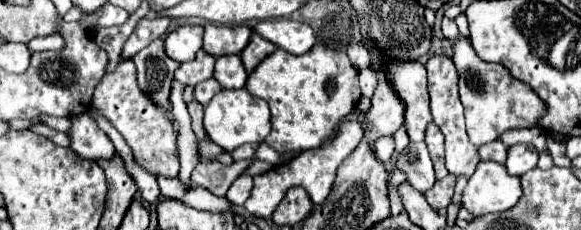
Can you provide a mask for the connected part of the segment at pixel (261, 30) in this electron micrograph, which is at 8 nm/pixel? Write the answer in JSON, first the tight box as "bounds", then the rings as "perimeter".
{"bounds":[254,21,316,53],"perimeter":[[[260,21],[254,25],[254,31],[288,53],[306,53],[316,43],[314,31],[302,21]]]}

